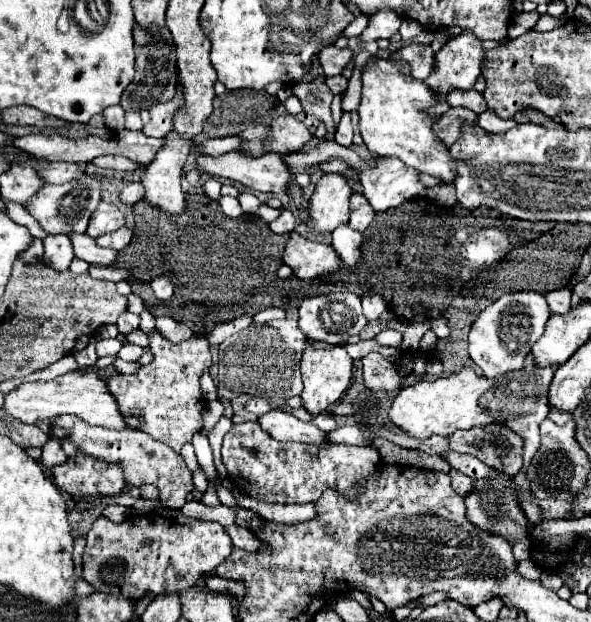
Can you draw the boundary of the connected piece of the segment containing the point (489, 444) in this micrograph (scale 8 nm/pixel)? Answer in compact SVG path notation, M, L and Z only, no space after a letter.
M485 425L467 431L455 431L449 437L451 449L457 453L469 453L481 459L485 465L515 477L523 463L523 445L515 433L509 433L503 425Z

